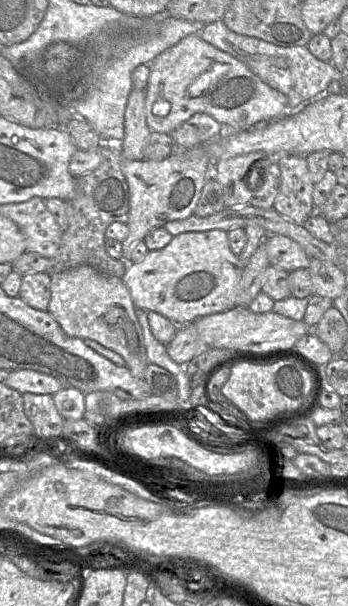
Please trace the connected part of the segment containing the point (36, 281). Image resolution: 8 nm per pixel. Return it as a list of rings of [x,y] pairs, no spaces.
[[[27,273],[22,276],[19,297],[36,310],[48,311],[51,298],[50,284],[49,273]]]

